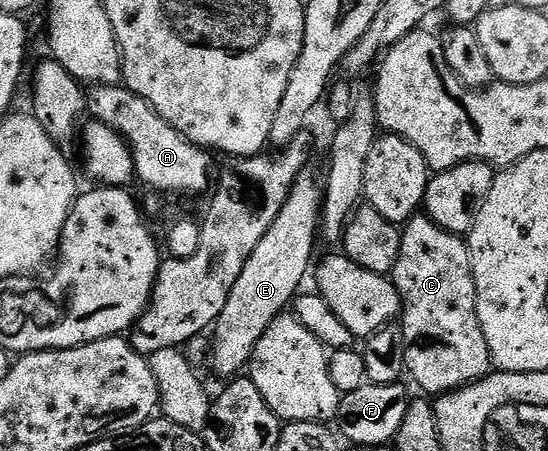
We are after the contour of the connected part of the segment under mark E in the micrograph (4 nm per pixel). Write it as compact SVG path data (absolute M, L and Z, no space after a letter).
M304 173L297 177L297 181L293 185L293 189L289 193L287 198L287 204L281 209L281 213L277 213L277 221L273 221L273 225L269 225L269 233L265 233L265 237L261 237L261 241L257 241L257 249L253 249L253 253L249 253L249 261L245 261L245 269L241 269L241 277L237 277L237 281L233 285L233 289L229 293L229 297L225 301L225 309L221 309L218 319L213 324L213 332L215 331L215 340L211 343L211 367L219 375L227 375L226 377L235 377L240 374L239 371L250 364L254 354L257 341L261 341L261 337L265 333L265 329L269 329L269 325L273 322L277 316L284 314L292 306L293 300L296 295L300 294L301 288L299 287L303 283L303 278L308 278L309 272L313 267L313 259L311 263L311 254L315 251L315 235L317 234L321 225L320 217L323 205L323 189L320 180L310 179L310 174Z

